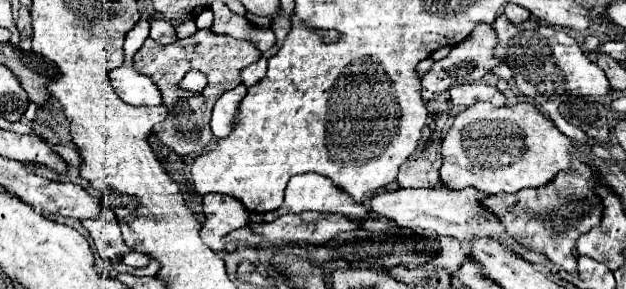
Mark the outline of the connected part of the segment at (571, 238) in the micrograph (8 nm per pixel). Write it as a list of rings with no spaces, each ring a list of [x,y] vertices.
[[[572,155],[570,169],[560,171],[548,185],[538,189],[522,189],[512,195],[490,195],[486,199],[486,205],[490,205],[494,213],[498,213],[500,221],[506,225],[506,231],[510,231],[516,241],[530,245],[530,249],[542,249],[542,253],[546,253],[550,261],[562,265],[568,273],[574,273],[576,239],[600,223],[600,219],[594,219],[594,215],[602,215],[602,201],[590,187],[590,183],[594,181],[596,177],[592,175],[592,169],[576,155]]]

